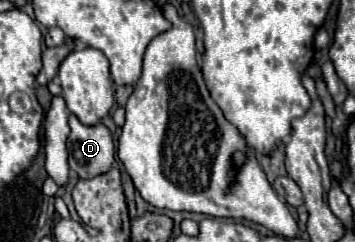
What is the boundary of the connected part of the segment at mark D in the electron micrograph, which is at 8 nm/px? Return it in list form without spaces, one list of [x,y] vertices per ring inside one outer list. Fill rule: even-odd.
[[[70,114],[68,136],[68,164],[80,178],[94,178],[106,174],[114,162],[114,142],[110,130],[98,122],[94,126],[82,124]]]

